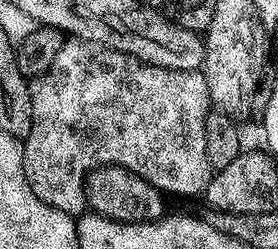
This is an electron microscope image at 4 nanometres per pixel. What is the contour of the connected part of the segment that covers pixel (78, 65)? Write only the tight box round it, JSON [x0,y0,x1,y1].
[23,37,213,216]

